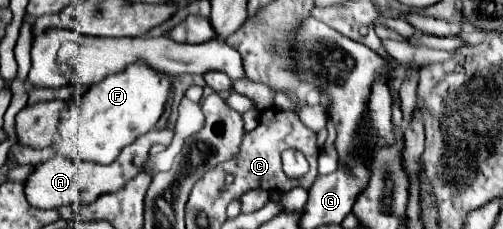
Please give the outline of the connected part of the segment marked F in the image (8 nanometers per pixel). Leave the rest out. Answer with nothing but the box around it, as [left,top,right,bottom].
[54,60,170,164]

